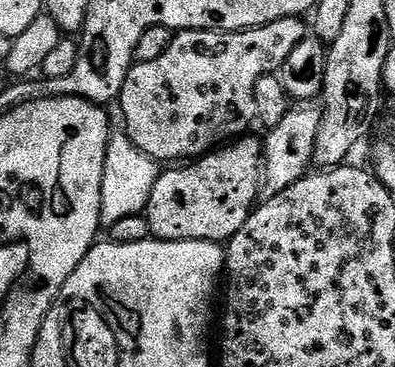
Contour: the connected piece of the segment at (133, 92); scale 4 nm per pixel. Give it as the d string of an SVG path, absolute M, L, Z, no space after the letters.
M300 16L284 17L275 23L257 25L254 29L241 29L238 33L218 33L216 29L187 29L174 32L171 47L167 47L167 51L163 51L163 55L159 55L159 59L137 61L129 68L129 74L123 83L123 91L119 98L121 117L125 120L125 125L123 125L124 132L128 133L133 140L133 145L139 147L139 151L143 151L148 157L153 158L158 163L164 163L164 161L169 161L165 163L185 163L190 159L200 159L205 154L214 152L218 147L248 134L252 130L249 128L255 125L257 121L255 83L259 83L259 79L266 77L268 73L277 73L282 63L287 59L287 55L291 55L291 51L295 51L297 44L306 37L307 29L305 29L305 25L301 21L304 20Z

